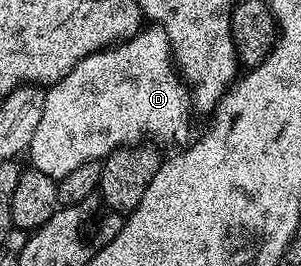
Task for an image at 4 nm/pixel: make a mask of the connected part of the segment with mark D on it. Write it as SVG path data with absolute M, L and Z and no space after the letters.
M154 25L140 29L131 39L124 39L85 57L72 71L65 73L61 81L50 84L45 92L44 113L33 133L29 156L30 166L53 180L64 179L73 173L73 169L86 163L104 160L119 147L139 145L144 141L155 145L183 145L188 142L193 116L189 91L177 74L169 37Z

